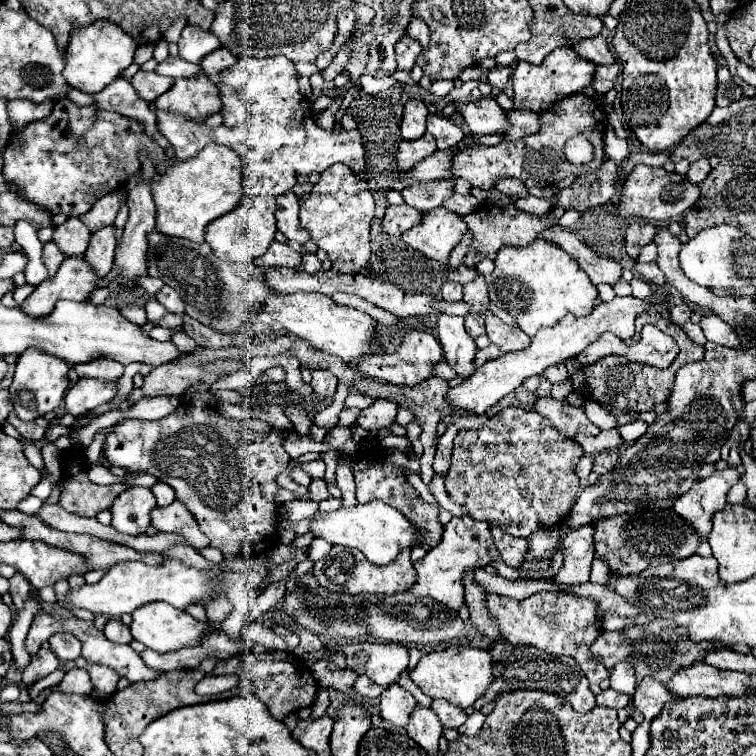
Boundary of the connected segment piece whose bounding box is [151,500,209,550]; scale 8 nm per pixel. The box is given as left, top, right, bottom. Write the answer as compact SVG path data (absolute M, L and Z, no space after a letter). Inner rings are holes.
M175 500L169 506L157 506L151 512L151 526L155 526L159 532L183 536L187 544L195 550L209 546L209 538L199 530L197 520L179 500Z

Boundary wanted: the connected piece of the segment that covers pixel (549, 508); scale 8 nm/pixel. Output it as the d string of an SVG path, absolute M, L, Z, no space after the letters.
M509 406L489 418L481 428L457 432L453 464L445 478L445 488L453 502L469 510L471 518L497 524L503 532L511 536L527 538L539 528L557 524L569 514L581 486L575 474L575 466L581 456L581 446L561 436L553 428L553 424L549 424L549 420L545 420L541 414Z

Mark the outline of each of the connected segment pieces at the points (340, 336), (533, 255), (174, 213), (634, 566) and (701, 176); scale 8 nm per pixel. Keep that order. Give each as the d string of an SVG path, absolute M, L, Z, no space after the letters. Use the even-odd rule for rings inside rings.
M295 292L295 294L273 294L267 298L263 312L253 318L253 334L259 332L269 334L277 330L287 330L293 336L307 340L321 352L339 356L347 364L363 354L377 350L375 340L379 338L377 322L355 308L339 306L325 294L309 294L309 292Z
M537 238L533 244L523 248L503 246L495 258L495 270L485 276L485 280L489 300L501 310L509 312L517 320L517 326L531 338L539 328L557 324L565 314L589 314L599 296L597 288L589 284L589 278L577 266L577 262L559 246L553 246L543 238Z
M207 144L189 160L173 162L173 168L165 176L153 180L153 198L157 206L157 232L173 238L187 238L203 242L203 234L209 222L227 214L243 200L243 166L241 156L217 144Z
M637 510L637 512L625 512L617 516L605 516L597 518L593 524L595 528L595 554L603 558L609 566L611 574L619 576L633 576L641 574L645 568L653 564L663 564L663 562L673 562L687 558L695 554L697 546L701 544L701 538L685 524L681 516L677 516L673 510Z
M701 158L697 162L693 162L689 166L689 172L687 172L687 178L693 182L693 184L701 184L705 180L705 176L709 174L711 166L709 166L709 160L707 158Z

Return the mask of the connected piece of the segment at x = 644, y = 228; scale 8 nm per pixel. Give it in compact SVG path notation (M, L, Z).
M633 222L629 228L627 228L627 236L625 236L625 246L627 246L627 254L637 260L639 256L639 250L653 242L653 236L657 236L659 232L659 226L653 226L651 222Z

